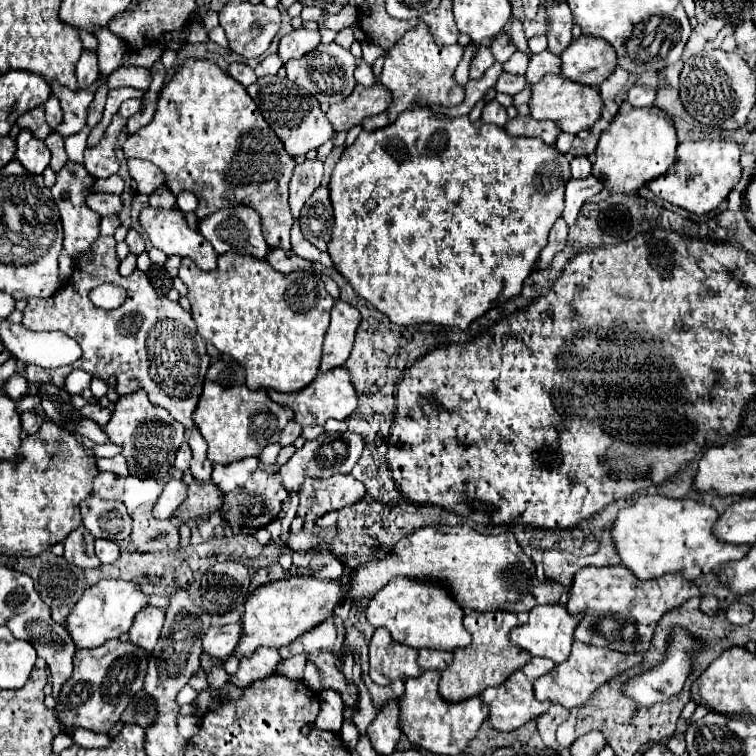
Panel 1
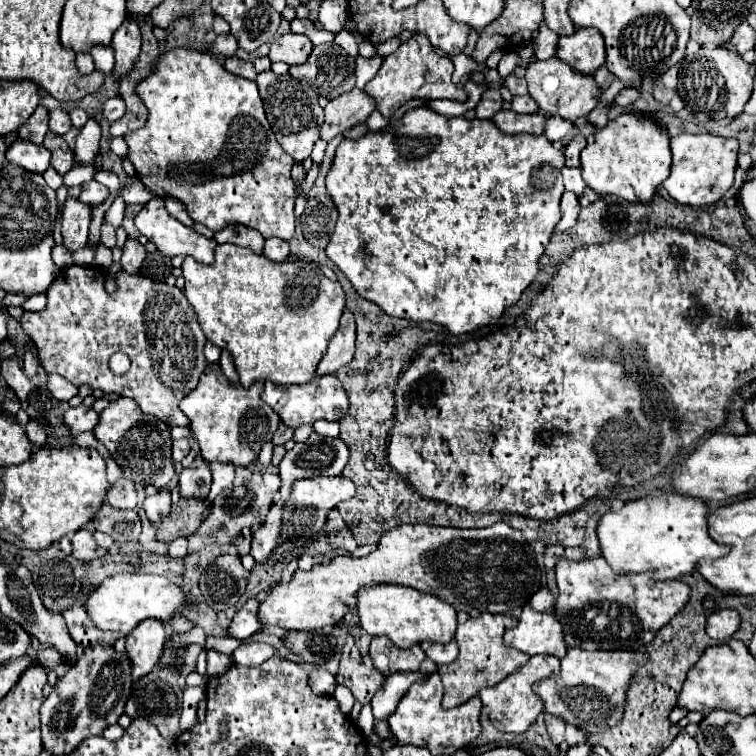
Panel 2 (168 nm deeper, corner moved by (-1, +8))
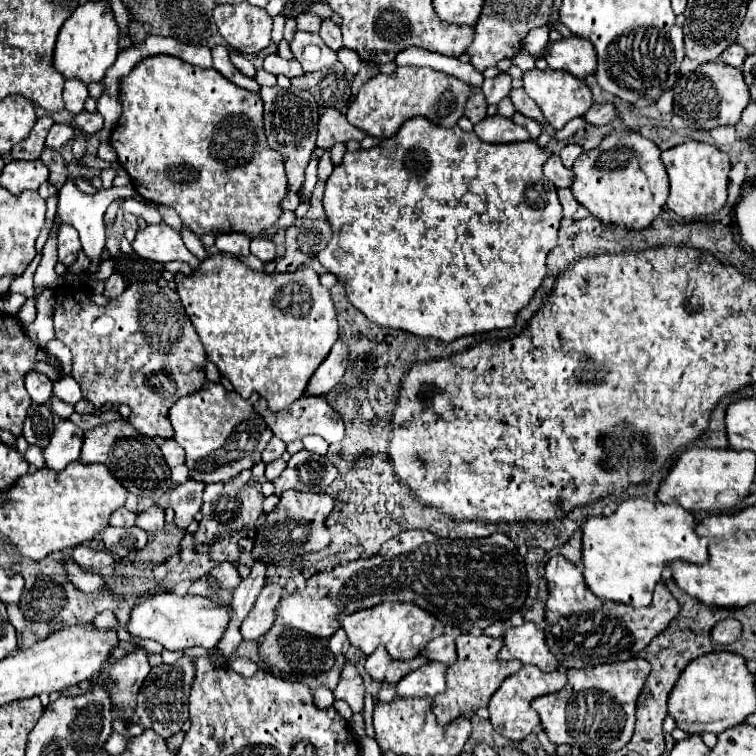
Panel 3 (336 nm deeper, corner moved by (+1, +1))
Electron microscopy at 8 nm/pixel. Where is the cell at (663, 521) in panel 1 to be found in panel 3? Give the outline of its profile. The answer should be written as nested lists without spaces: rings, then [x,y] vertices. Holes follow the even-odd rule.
[[[624,500],[610,516],[586,516],[582,522],[582,574],[588,588],[604,598],[642,608],[652,600],[654,586],[658,584],[662,570],[672,560],[686,560],[692,564],[704,564],[708,560],[708,538],[700,538],[694,532],[694,518],[680,504],[662,504],[648,500]]]

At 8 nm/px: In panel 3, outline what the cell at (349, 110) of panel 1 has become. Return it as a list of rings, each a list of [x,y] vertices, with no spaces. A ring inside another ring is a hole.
[[[328,108],[318,122],[318,136],[316,136],[316,146],[320,150],[330,150],[336,142],[350,142],[356,140],[360,142],[366,136],[360,128],[352,126],[342,112],[336,108]]]

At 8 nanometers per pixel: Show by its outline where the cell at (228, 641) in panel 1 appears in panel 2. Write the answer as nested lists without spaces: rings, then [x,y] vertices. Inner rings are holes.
[[[248,599],[244,603],[244,607],[234,615],[234,619],[232,619],[230,627],[228,627],[230,637],[240,639],[240,641],[250,639],[260,629],[260,623],[256,619],[256,611],[258,611],[258,601],[256,599]]]

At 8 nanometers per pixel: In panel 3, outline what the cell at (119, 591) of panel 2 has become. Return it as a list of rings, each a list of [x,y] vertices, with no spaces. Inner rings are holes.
[[[162,592],[142,598],[140,604],[134,606],[130,624],[126,628],[132,636],[152,638],[160,642],[166,650],[186,650],[192,646],[214,648],[220,642],[224,630],[228,628],[228,622],[228,608],[218,602],[212,602],[204,596],[178,596],[174,592]]]

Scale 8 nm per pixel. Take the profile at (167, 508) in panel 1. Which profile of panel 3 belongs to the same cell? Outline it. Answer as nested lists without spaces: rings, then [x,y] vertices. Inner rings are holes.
[[[150,506],[136,516],[136,526],[146,532],[158,532],[164,528],[164,510],[160,506]]]

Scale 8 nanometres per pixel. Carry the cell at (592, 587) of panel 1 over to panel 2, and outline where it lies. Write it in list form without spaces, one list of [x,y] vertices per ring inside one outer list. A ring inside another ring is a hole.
[[[602,557],[584,561],[558,559],[556,581],[560,589],[556,615],[564,627],[566,645],[586,651],[644,651],[658,629],[666,625],[690,597],[690,585],[680,579],[656,581],[650,573],[616,575]]]

